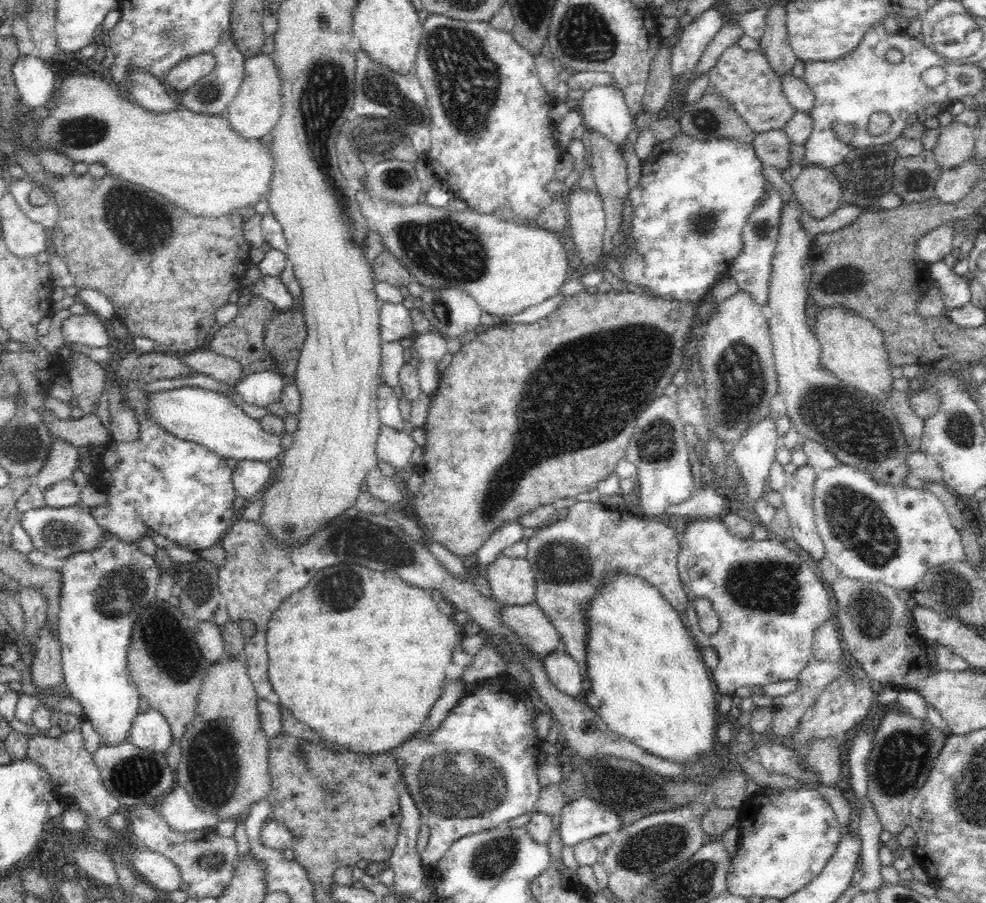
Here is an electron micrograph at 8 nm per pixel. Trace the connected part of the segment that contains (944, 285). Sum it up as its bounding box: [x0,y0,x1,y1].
[929,261,970,311]

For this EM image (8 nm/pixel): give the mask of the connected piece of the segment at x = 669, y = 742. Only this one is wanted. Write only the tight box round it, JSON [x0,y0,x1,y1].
[583,575,721,764]

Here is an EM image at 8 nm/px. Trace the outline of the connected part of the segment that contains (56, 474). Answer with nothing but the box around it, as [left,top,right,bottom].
[34,438,78,491]

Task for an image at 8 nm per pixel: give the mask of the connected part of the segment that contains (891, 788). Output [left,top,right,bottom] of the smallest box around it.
[866,710,950,834]

